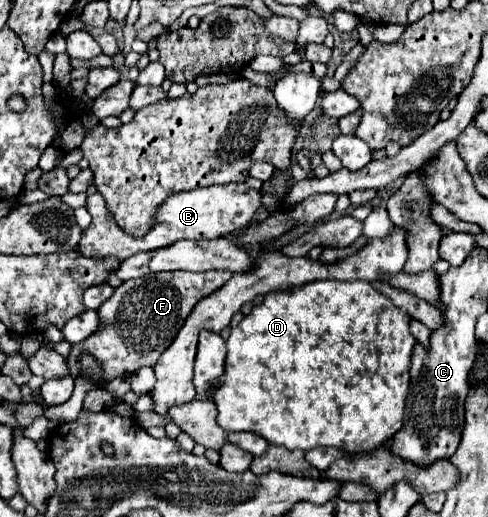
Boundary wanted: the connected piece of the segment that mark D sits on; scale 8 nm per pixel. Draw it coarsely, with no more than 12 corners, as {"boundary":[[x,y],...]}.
{"boundary":[[369,282],[265,296],[227,432],[367,452],[401,428],[409,314]]}

